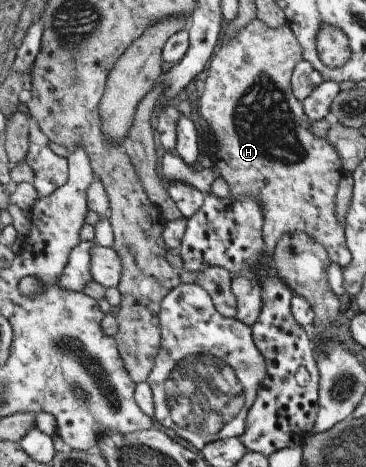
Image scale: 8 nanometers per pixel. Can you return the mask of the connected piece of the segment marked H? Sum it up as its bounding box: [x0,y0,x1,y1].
[198,18,350,273]

